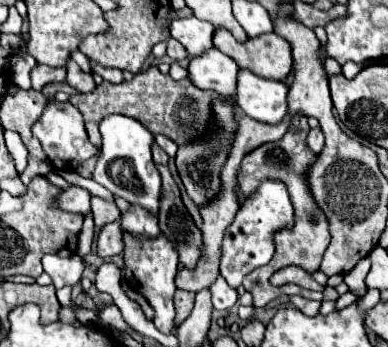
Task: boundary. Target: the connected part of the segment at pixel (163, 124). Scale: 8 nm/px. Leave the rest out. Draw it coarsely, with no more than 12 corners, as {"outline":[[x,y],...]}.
{"outline":[[149,67],[103,81],[69,101],[99,153],[77,168],[91,178],[99,119],[133,117],[177,145],[201,137],[213,91]]}

